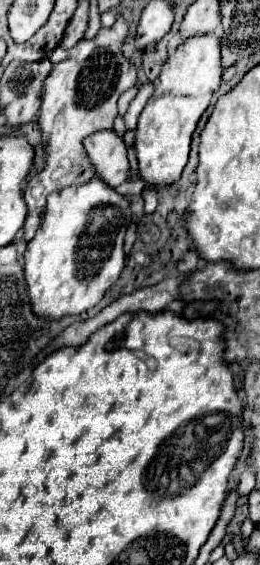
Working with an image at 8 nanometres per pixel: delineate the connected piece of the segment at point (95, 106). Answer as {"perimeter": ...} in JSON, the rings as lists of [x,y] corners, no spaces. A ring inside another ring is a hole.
{"perimeter":[[[123,19],[115,21],[111,29],[101,29],[95,39],[79,43],[69,51],[69,59],[53,65],[51,75],[43,83],[41,109],[37,123],[41,129],[41,141],[45,145],[45,167],[33,175],[23,191],[25,203],[29,207],[23,241],[29,243],[41,223],[41,211],[45,207],[45,197],[53,191],[61,191],[71,185],[83,185],[91,179],[93,169],[83,149],[83,139],[105,129],[113,129],[113,119],[117,117],[117,99],[129,87],[135,87],[137,71],[119,51],[127,37],[127,25]]]}

